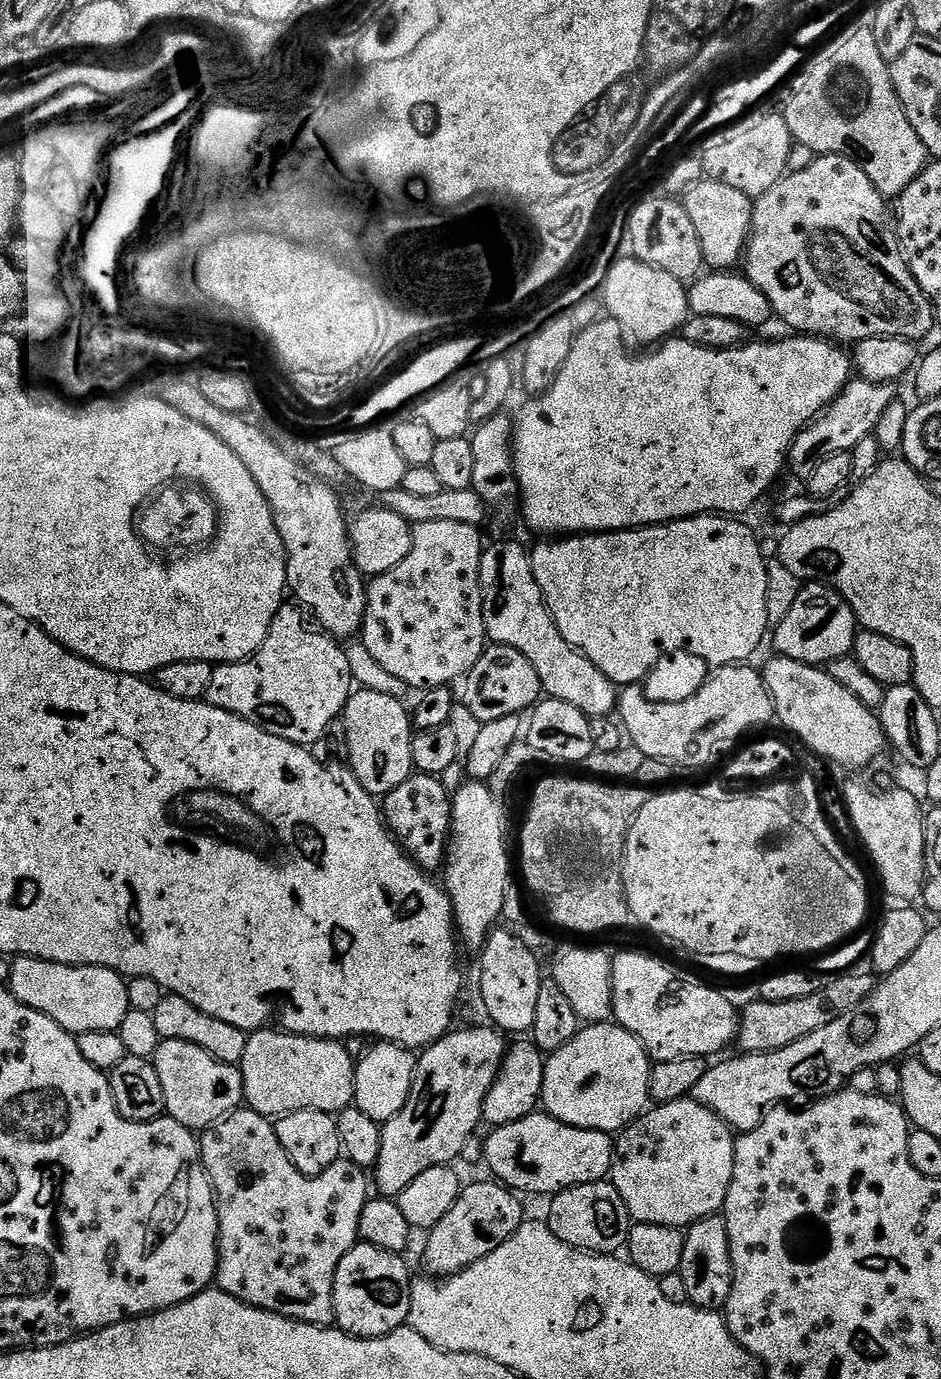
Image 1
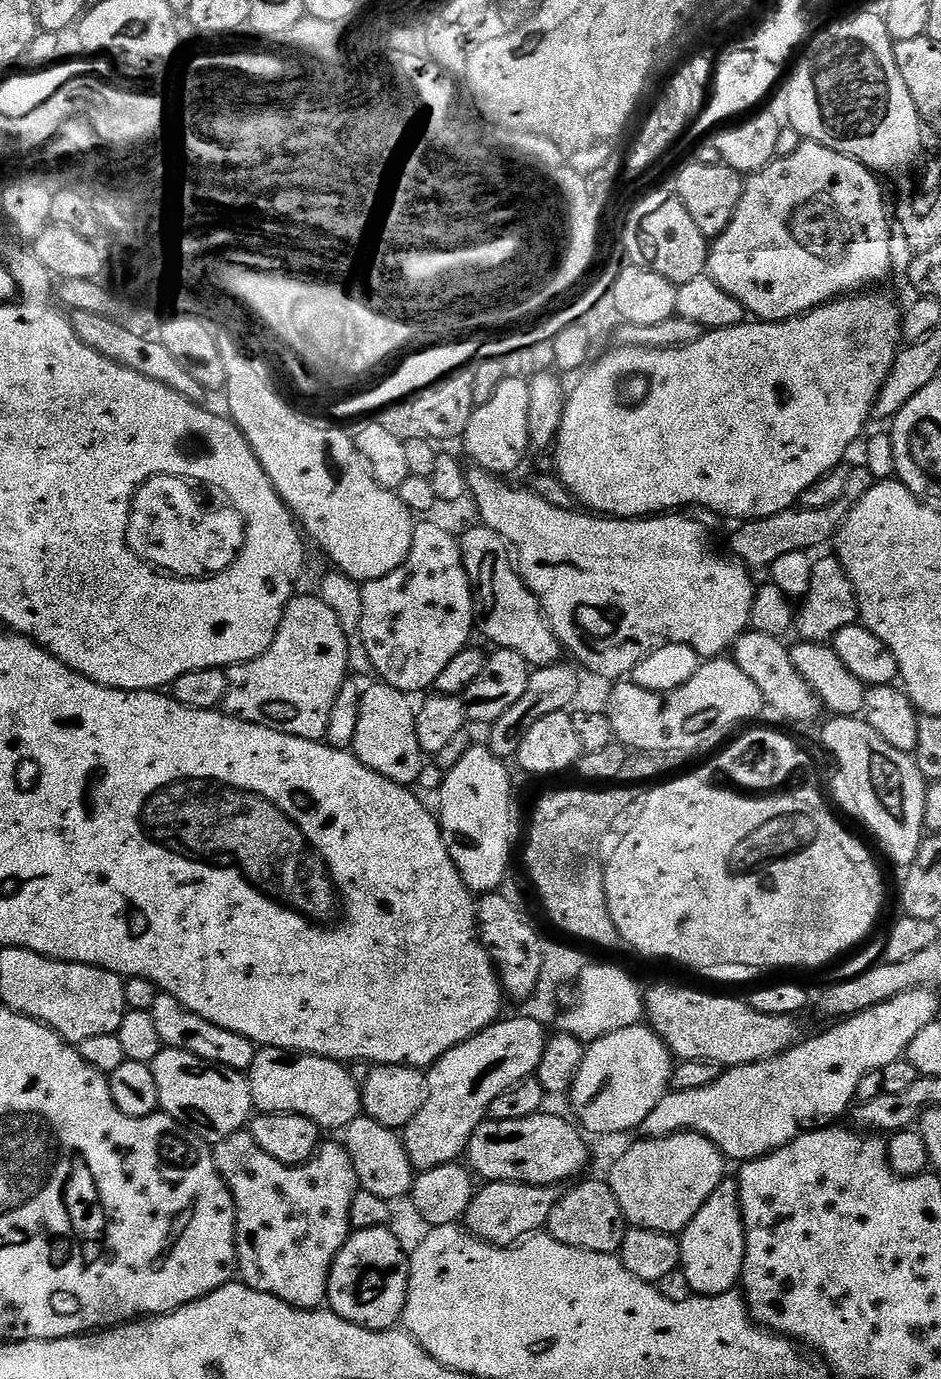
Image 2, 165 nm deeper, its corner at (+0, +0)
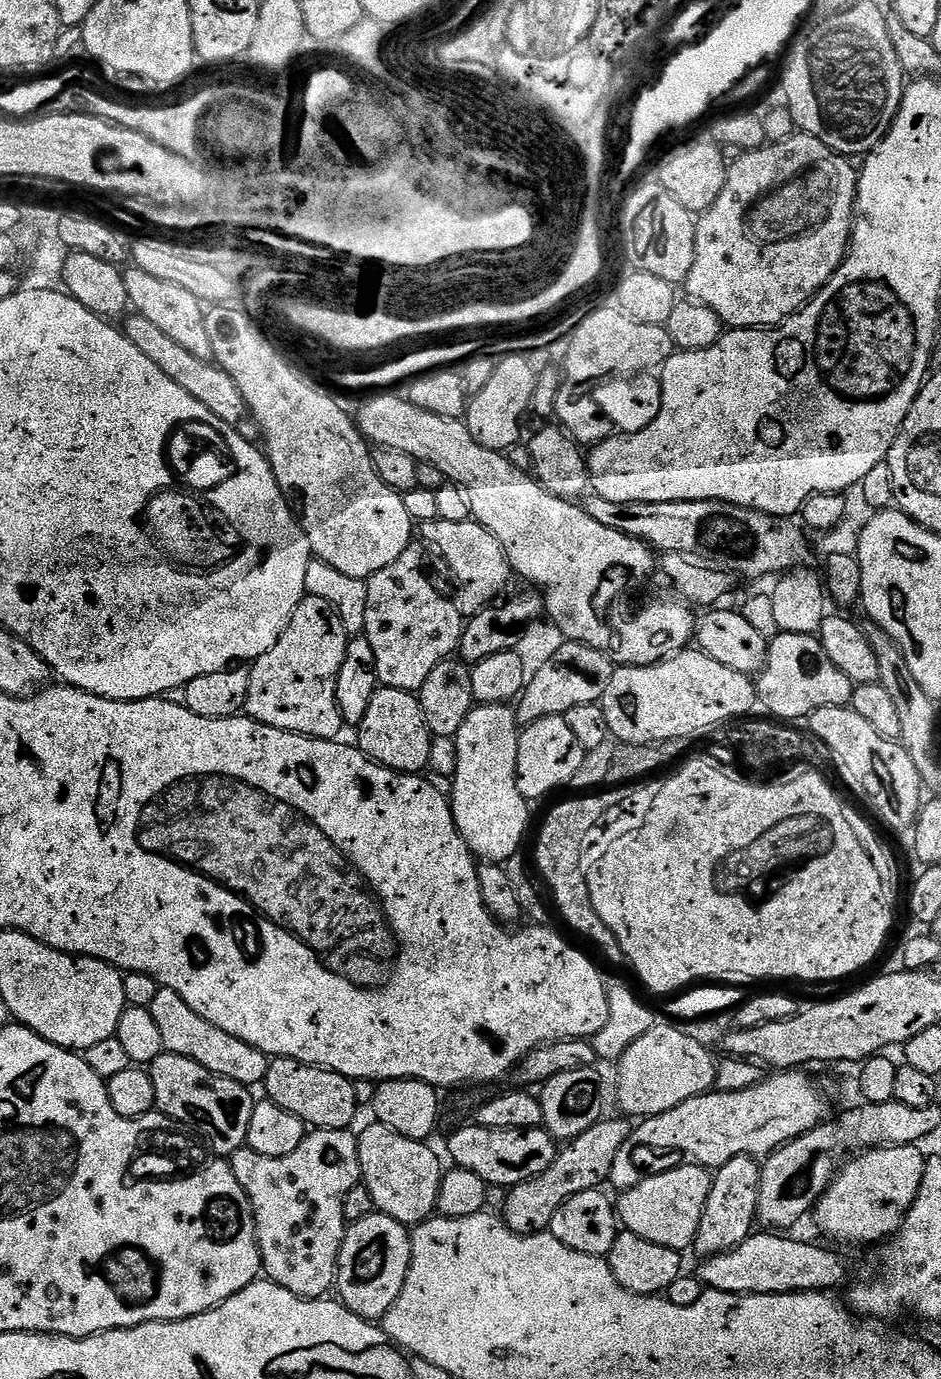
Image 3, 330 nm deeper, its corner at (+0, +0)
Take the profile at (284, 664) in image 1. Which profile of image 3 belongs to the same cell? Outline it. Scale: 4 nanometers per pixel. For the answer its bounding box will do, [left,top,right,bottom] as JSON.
[244,595,349,740]

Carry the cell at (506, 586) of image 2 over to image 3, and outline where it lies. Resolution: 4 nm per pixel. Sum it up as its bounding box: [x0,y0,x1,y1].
[418,519,513,618]

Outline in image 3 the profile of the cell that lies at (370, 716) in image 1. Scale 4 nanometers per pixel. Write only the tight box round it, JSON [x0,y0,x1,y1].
[358,687,433,774]

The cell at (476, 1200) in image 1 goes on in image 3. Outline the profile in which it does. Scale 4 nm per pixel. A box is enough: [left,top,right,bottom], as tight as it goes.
[502,1118,633,1236]

